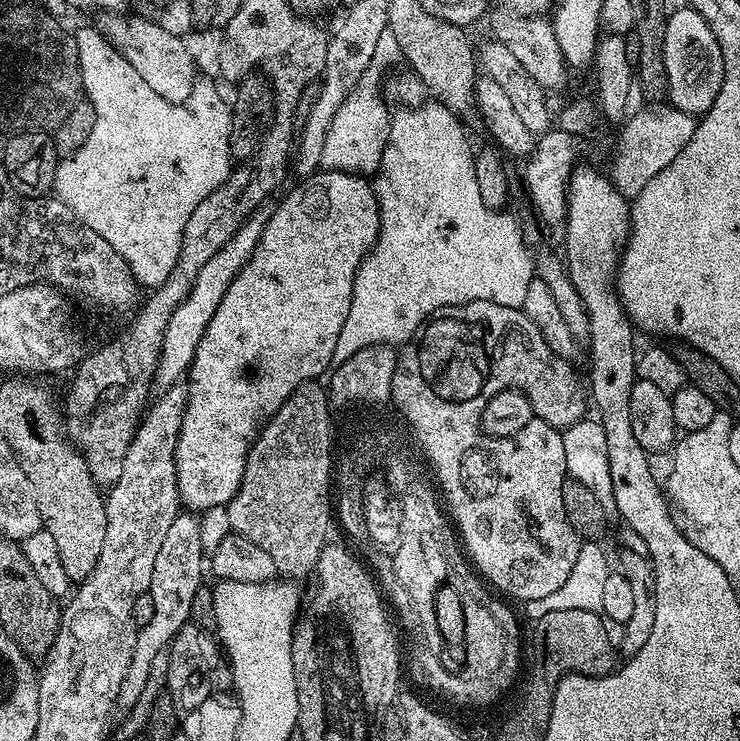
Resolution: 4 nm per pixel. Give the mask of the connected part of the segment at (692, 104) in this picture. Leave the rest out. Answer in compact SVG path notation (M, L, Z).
M703 22L696 24L668 24L664 35L664 64L668 87L667 99L677 111L686 111L699 118L714 106L714 98L724 81L722 50L716 44L716 35Z

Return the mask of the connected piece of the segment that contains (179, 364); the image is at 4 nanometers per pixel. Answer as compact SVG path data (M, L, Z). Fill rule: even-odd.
M261 206L248 217L248 221L198 270L198 276L192 280L192 289L186 294L186 298L176 310L170 314L170 322L166 326L166 334L162 338L160 347L160 361L156 367L154 384L157 389L163 390L177 383L187 373L192 364L192 359L198 348L198 342L202 340L202 334L206 332L206 326L210 324L210 318L214 318L214 310L222 302L226 290L230 288L230 282L246 266L250 254L254 252L254 246L258 246L258 238L262 238L262 230L266 222L272 217L272 208Z

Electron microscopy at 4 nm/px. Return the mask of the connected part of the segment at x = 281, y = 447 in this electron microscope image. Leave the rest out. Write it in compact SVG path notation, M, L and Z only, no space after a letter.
M305 381L300 384L300 386L290 394L286 402L279 407L279 410L274 413L271 419L267 421L263 430L256 436L255 442L249 445L247 460L243 468L243 476L239 484L239 489L236 491L236 495L232 497L231 502L228 505L225 505L233 531L246 537L246 539L254 545L260 546L260 548L265 550L272 560L274 560L277 571L286 576L294 575L292 573L304 574L307 571L309 573L315 567L321 550L328 540L328 537L326 536L328 534L330 520L333 521L334 518L332 511L332 490L330 494L330 488L332 489L332 471L334 468L332 428L330 426L330 398L325 387L322 384L321 386L319 384L321 383L318 383L317 381Z

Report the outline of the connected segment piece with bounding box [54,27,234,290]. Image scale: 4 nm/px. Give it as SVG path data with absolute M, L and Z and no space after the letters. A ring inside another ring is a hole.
M99 27L78 29L76 36L74 35L74 43L78 50L80 77L84 83L82 92L86 97L87 103L91 104L96 117L86 142L82 142L80 149L72 156L61 159L57 163L54 192L63 204L70 206L70 210L74 210L74 214L82 223L90 226L90 230L94 230L94 234L102 234L102 238L106 238L106 242L110 242L110 246L114 246L114 250L118 250L118 254L128 264L128 269L132 272L132 276L137 284L151 290L157 288L160 284L164 284L166 278L170 278L170 274L178 262L178 254L182 246L182 234L186 230L186 222L194 214L195 208L198 207L198 202L202 202L202 198L214 194L214 190L218 190L218 186L222 186L222 182L226 182L228 173L234 167L234 154L230 150L232 110L231 107L225 106L226 100L220 97L219 90L210 81L204 80L204 78L197 79L196 85L192 87L192 93L187 96L183 104L172 104L166 98L154 94L154 90L150 90L150 86L146 86L142 74L138 74L138 70L134 70L134 66L130 66L130 62L126 62L123 54L109 42L108 37L104 35Z

